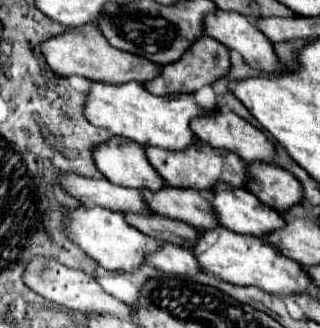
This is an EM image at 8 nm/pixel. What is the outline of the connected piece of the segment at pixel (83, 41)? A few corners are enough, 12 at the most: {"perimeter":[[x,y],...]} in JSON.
{"perimeter":[[91,24],[53,36],[41,54],[59,76],[123,84],[161,72],[111,48]]}

